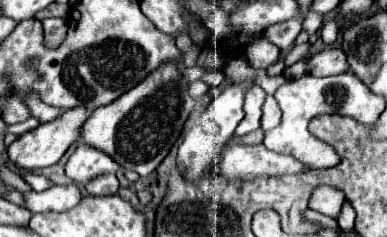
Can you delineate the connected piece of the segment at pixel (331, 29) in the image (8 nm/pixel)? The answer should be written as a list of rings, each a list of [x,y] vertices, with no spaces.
[[[328,21],[324,23],[324,27],[321,28],[321,39],[325,44],[332,44],[338,37],[338,23],[336,21]]]

